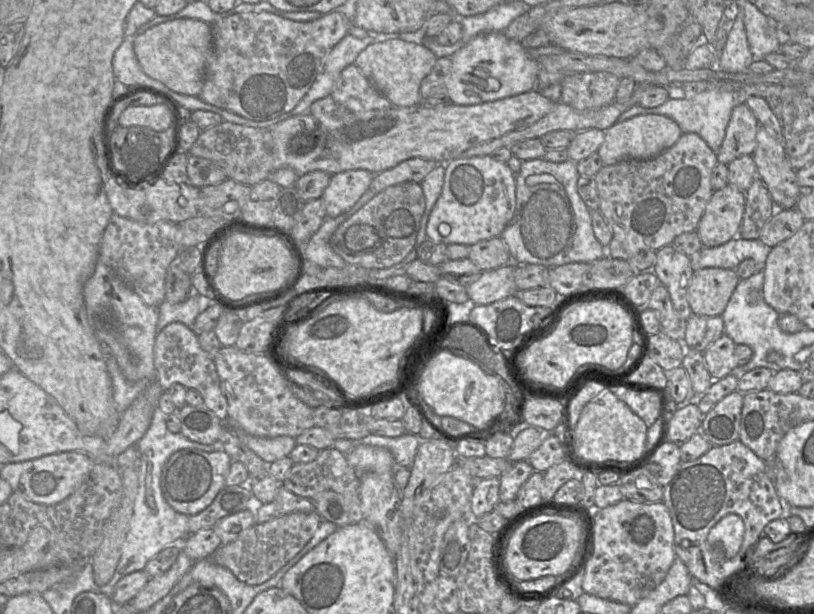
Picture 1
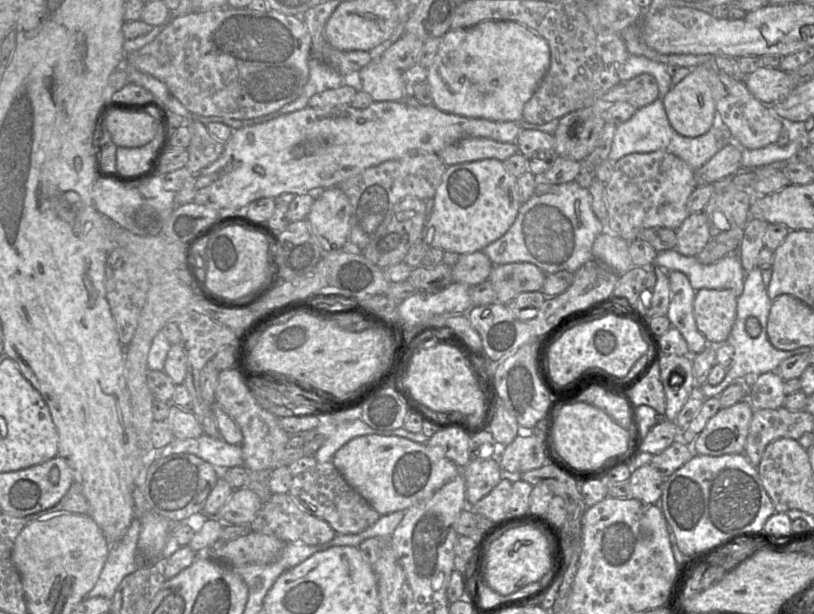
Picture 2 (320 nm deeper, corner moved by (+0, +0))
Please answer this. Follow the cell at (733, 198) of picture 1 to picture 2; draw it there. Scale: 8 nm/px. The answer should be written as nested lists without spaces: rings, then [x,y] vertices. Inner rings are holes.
[[[704,212],[691,213],[676,230],[676,250],[684,255],[697,257],[712,239]]]

